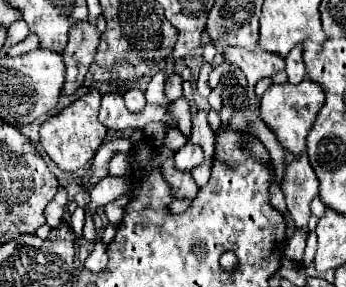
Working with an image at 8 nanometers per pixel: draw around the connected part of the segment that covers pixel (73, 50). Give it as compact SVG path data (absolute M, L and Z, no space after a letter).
M79 23L77 27L73 27L69 45L63 53L67 67L67 77L63 87L65 95L73 95L83 85L83 79L87 75L89 65L93 63L97 47L99 47L97 27L93 27L91 23Z

